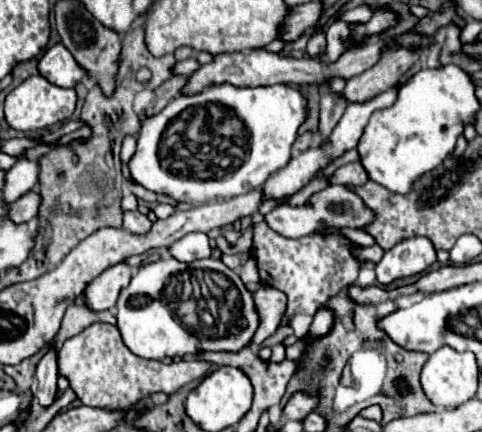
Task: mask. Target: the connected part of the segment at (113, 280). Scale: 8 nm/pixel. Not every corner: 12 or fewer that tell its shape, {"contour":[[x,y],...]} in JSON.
{"contour":[[117,263],[85,289],[95,311],[113,309],[133,269]]}

